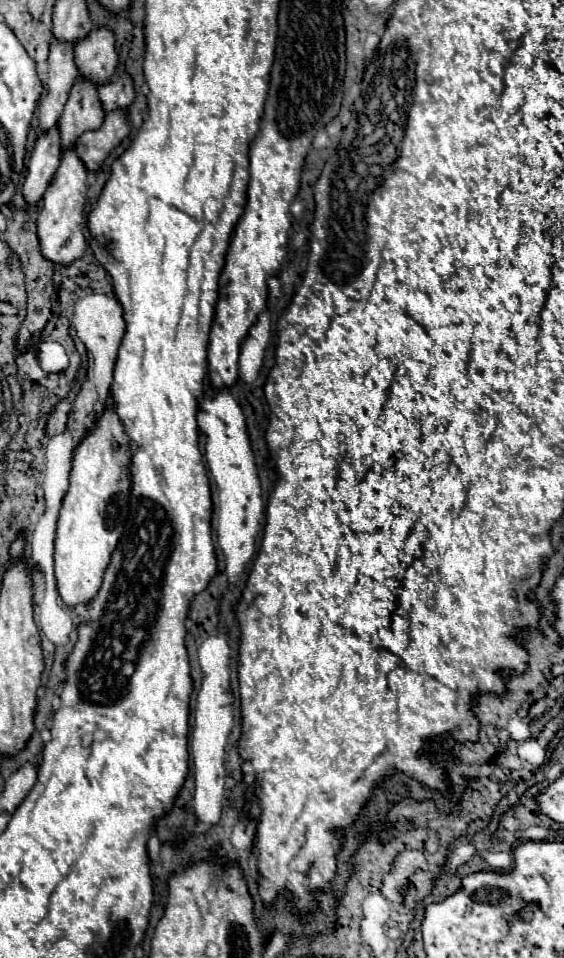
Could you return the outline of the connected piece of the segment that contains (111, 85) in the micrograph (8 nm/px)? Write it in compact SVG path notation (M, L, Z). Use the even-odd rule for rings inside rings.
M125 71L117 73L115 81L99 85L99 97L101 97L101 103L103 103L105 111L113 111L113 109L123 109L125 111L135 99L133 77Z

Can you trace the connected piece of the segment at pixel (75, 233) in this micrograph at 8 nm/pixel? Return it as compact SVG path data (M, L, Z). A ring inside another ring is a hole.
M75 147L65 149L61 165L53 175L49 189L43 195L43 205L37 219L41 253L53 263L71 263L85 251L85 201L87 201L87 167L77 157Z

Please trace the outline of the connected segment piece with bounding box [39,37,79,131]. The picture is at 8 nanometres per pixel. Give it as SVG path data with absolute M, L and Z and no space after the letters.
M51 39L49 45L49 79L47 95L39 105L39 129L47 131L57 125L63 107L67 103L67 93L73 81L79 77L79 67L75 63L75 45L69 41Z

